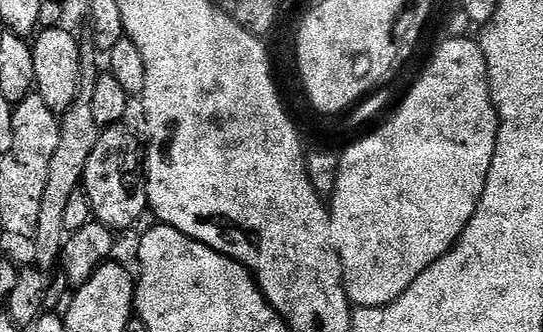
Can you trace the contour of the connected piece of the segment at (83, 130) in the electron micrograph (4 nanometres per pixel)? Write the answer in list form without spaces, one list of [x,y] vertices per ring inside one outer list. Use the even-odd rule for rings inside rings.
[[[85,39],[80,42],[80,79],[79,87],[76,89],[75,100],[61,115],[59,146],[55,149],[54,156],[51,157],[50,168],[47,173],[47,184],[43,191],[42,212],[39,213],[39,222],[36,225],[36,233],[31,241],[34,262],[36,266],[44,271],[51,271],[60,262],[64,242],[67,238],[65,230],[64,212],[68,206],[68,199],[71,194],[80,190],[86,171],[87,160],[91,155],[101,128],[95,117],[92,116],[92,95],[95,93],[95,84],[101,74],[97,68],[97,58],[99,52],[92,43],[92,40]]]

